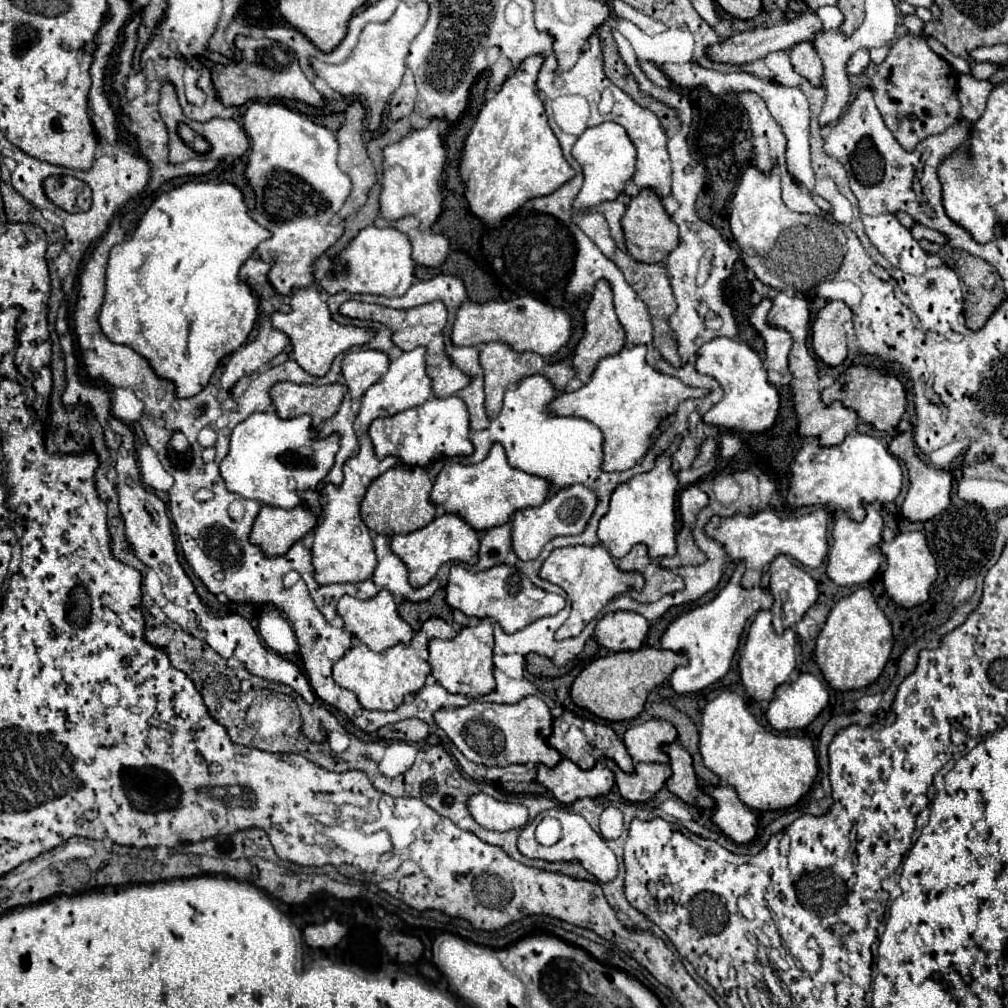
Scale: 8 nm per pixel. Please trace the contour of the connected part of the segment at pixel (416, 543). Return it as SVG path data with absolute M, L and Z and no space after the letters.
M439 513L423 529L417 529L409 535L391 537L391 551L405 563L405 567L409 571L411 587L419 589L435 577L437 569L443 563L449 563L449 561L469 563L471 561L471 565L475 565L477 563L477 551L479 551L479 535L459 515Z

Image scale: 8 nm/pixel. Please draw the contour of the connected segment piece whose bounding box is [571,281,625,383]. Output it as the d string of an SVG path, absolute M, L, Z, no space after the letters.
M599 281L595 285L595 293L593 293L593 299L585 311L585 333L581 337L581 343L575 347L575 353L573 353L573 369L577 373L577 377L587 383L595 365L599 363L599 359L603 357L609 357L609 355L615 355L623 349L625 345L625 331L623 327L619 325L617 321L617 315L613 311L613 295L611 295L611 287L607 281Z

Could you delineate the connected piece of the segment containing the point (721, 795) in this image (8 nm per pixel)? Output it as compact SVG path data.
M729 785L709 787L707 793L715 799L713 823L735 843L749 843L757 835L757 817L753 811L743 805L737 797L737 791Z

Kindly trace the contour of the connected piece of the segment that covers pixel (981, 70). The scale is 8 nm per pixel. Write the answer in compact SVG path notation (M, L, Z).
M971 63L971 75L975 79L989 79L989 75L993 71L997 71L999 67L997 65L991 65L991 63Z

